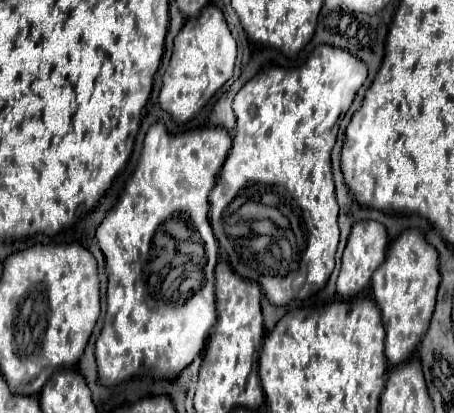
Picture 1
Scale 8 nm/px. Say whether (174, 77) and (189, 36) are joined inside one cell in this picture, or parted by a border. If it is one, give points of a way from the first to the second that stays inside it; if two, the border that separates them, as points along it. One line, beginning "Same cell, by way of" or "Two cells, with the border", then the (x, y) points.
Same cell, by way of (182, 49)

